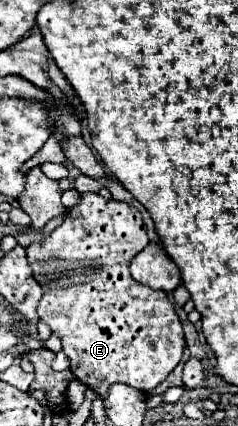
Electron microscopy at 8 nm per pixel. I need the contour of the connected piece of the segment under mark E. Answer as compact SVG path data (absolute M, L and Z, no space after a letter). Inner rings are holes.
M89 192L81 194L79 202L69 208L65 222L51 236L41 242L33 242L27 248L33 276L43 288L37 314L55 334L61 336L63 352L69 356L71 372L77 380L93 388L99 396L105 396L105 390L115 382L129 384L141 392L153 390L169 376L169 372L173 372L185 350L183 326L167 294L141 286L129 272L133 256L147 244L149 238L145 222L135 206L121 200L105 200L99 194Z

